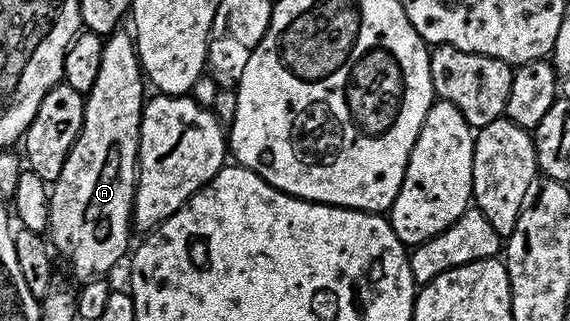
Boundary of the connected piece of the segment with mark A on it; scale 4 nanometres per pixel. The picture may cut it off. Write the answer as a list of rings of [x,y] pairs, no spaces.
[[[118,30],[105,40],[103,62],[99,62],[99,78],[95,78],[95,86],[91,86],[91,90],[85,96],[85,113],[83,114],[83,126],[79,130],[79,138],[75,138],[75,142],[67,154],[67,158],[63,162],[63,170],[59,170],[59,178],[52,181],[49,188],[48,239],[51,241],[52,247],[59,253],[59,256],[59,251],[61,251],[62,258],[69,263],[70,270],[78,276],[78,281],[81,282],[101,278],[109,274],[105,272],[111,271],[121,259],[124,261],[131,248],[131,243],[129,244],[129,232],[131,233],[131,225],[133,223],[133,199],[137,193],[137,155],[139,154],[139,142],[141,141],[141,109],[147,100],[147,91],[145,92],[147,86],[143,81],[141,62],[137,58],[137,45],[134,37],[128,31],[126,32],[125,30]]]

